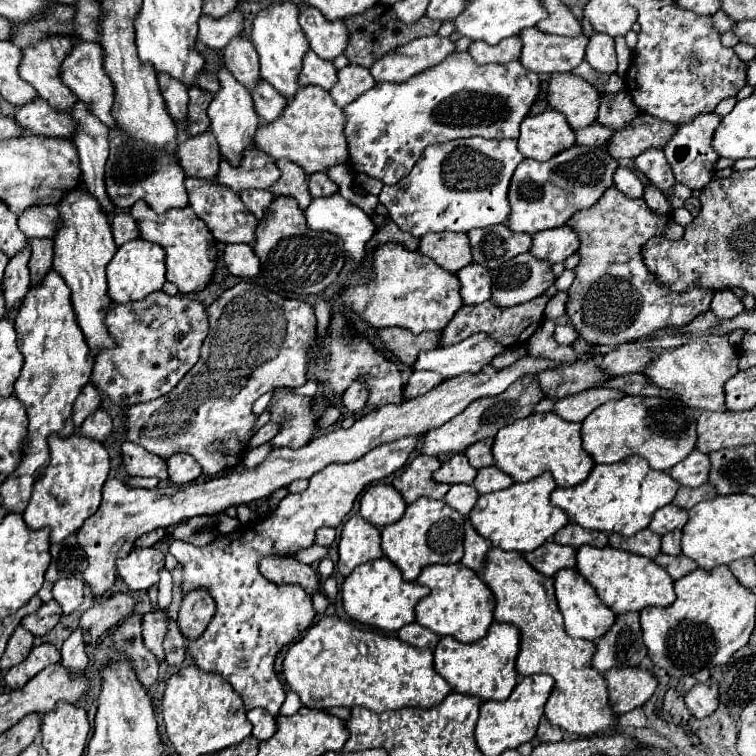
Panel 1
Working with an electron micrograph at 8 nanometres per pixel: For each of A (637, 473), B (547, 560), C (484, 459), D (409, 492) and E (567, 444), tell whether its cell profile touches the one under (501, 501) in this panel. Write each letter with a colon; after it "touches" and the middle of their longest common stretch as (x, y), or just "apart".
A: touches (557, 506)
B: touches (538, 546)
C: apart
D: apart
E: touches (538, 476)

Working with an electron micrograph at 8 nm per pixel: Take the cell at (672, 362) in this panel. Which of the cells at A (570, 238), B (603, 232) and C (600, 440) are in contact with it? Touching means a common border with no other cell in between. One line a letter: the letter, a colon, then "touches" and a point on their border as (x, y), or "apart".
A: apart
B: touches (694, 318)
C: touches (688, 406)

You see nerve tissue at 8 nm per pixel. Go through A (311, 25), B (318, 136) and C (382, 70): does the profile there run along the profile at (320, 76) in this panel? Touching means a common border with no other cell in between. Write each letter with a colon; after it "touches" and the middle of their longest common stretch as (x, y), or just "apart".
A: touches (319, 56)
B: touches (316, 85)
C: apart

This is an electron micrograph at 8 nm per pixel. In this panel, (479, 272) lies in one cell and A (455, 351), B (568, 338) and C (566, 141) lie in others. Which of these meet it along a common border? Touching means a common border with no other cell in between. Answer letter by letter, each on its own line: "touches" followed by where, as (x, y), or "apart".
A: apart
B: apart
C: apart

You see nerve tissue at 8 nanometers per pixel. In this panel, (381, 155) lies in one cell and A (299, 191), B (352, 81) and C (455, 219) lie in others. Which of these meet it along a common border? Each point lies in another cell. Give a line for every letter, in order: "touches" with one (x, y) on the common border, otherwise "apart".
A: apart
B: touches (360, 94)
C: touches (446, 142)

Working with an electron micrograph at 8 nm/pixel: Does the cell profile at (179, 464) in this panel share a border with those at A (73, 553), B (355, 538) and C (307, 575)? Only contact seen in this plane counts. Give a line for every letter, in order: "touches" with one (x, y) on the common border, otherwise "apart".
A: apart
B: apart
C: apart

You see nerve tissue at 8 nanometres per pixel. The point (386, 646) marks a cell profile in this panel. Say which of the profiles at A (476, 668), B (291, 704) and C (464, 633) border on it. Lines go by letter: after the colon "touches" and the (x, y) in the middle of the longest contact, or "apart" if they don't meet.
A: touches (440, 675)
B: touches (297, 696)
C: apart

